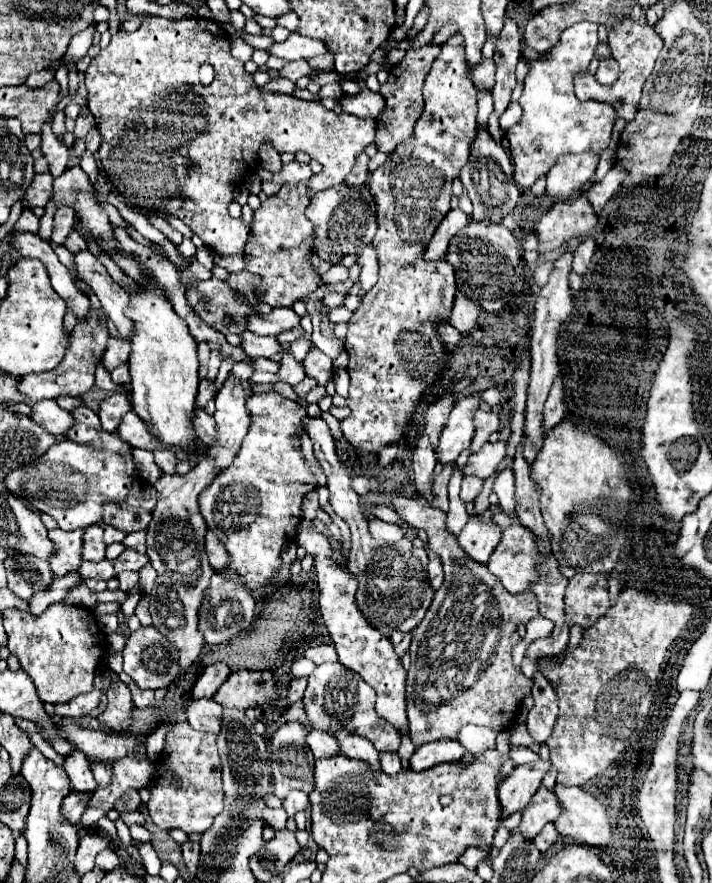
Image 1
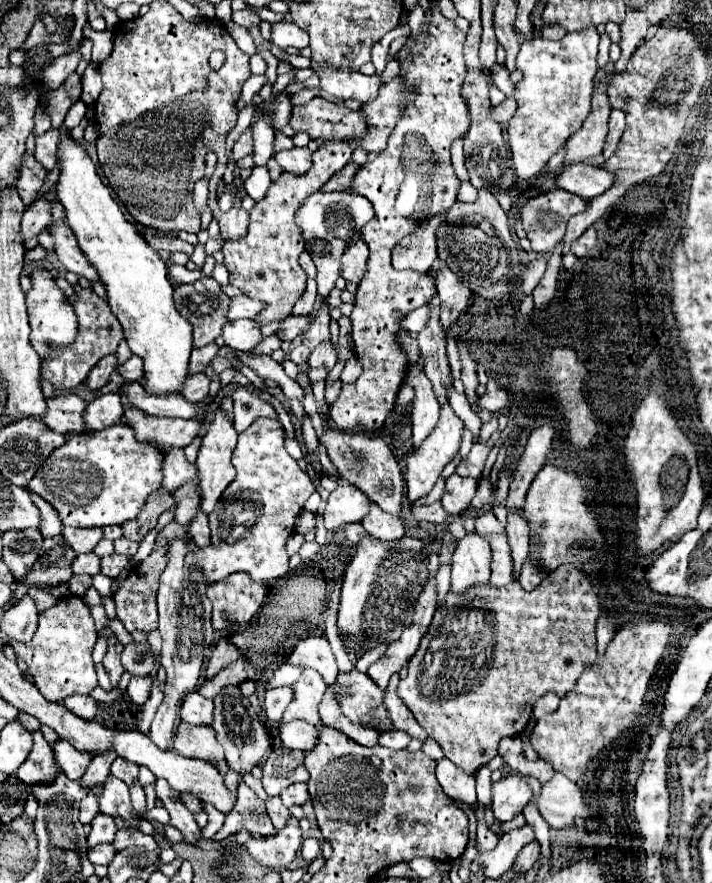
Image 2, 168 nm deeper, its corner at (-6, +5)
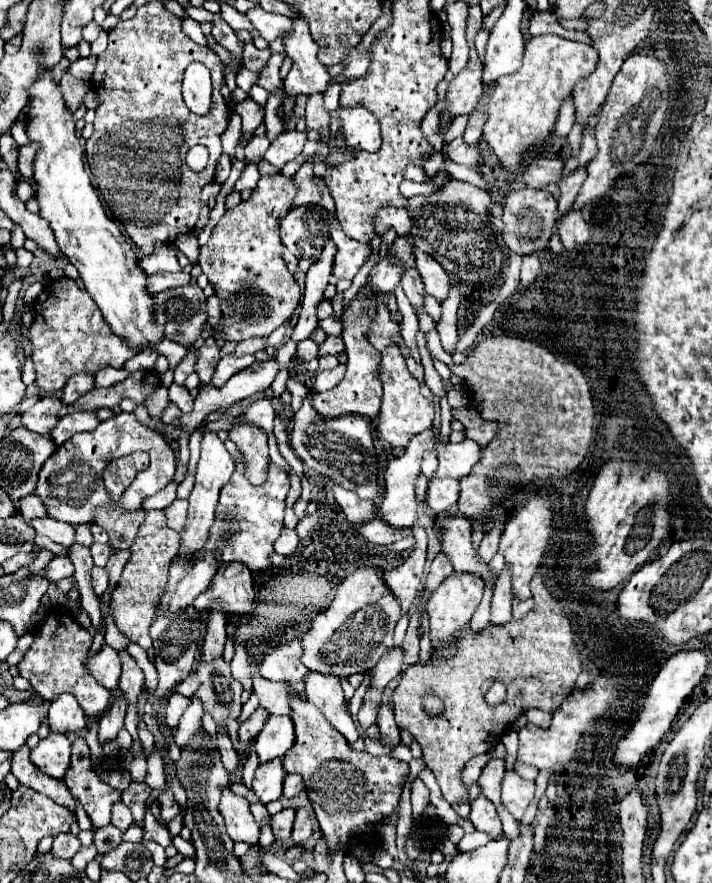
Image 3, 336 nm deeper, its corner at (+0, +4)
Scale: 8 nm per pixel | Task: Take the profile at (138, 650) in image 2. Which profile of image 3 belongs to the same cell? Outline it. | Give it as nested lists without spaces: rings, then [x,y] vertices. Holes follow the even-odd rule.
[[[104,644],[96,654],[92,654],[88,658],[88,662],[86,662],[86,670],[104,688],[108,688],[108,690],[116,690],[118,688],[120,658],[118,658],[118,652],[112,646]]]

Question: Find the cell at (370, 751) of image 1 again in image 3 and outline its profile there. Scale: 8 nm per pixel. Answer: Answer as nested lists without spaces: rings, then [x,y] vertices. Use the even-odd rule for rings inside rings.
[[[310,672],[308,678],[304,678],[304,688],[306,688],[306,700],[312,702],[314,706],[318,706],[322,710],[322,714],[328,718],[328,722],[348,742],[358,740],[356,724],[346,710],[340,678],[324,676],[320,672]]]

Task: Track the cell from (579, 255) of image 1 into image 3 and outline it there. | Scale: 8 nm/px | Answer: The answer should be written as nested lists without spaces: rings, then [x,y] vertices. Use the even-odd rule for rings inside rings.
[[[570,210],[568,214],[560,216],[556,220],[556,226],[558,226],[564,248],[582,246],[582,244],[586,244],[588,236],[590,236],[590,228],[578,210]]]

